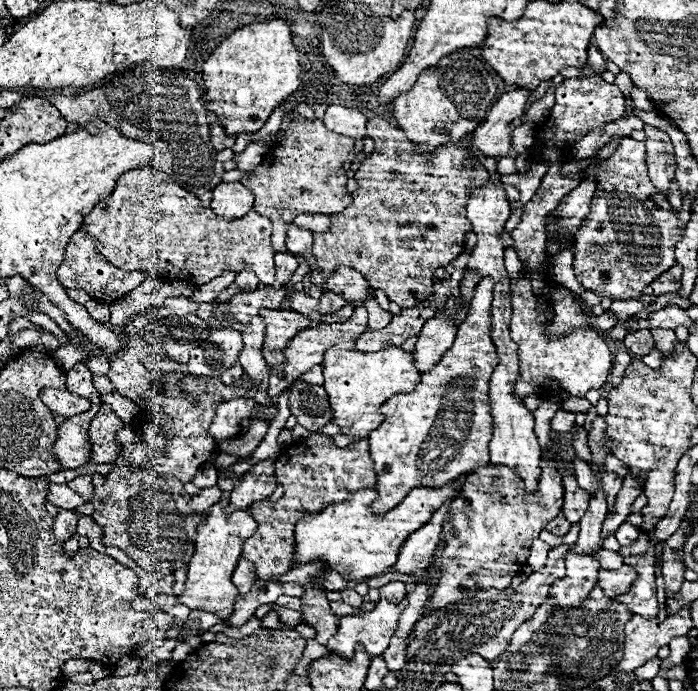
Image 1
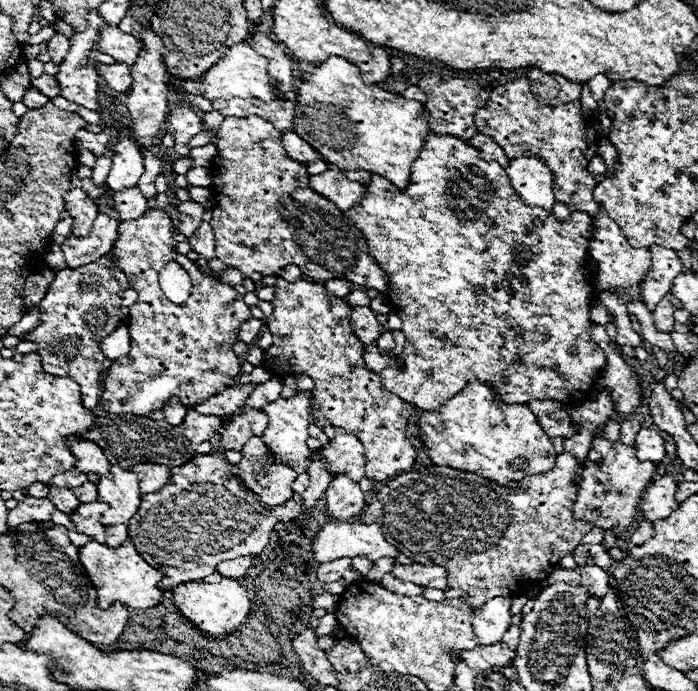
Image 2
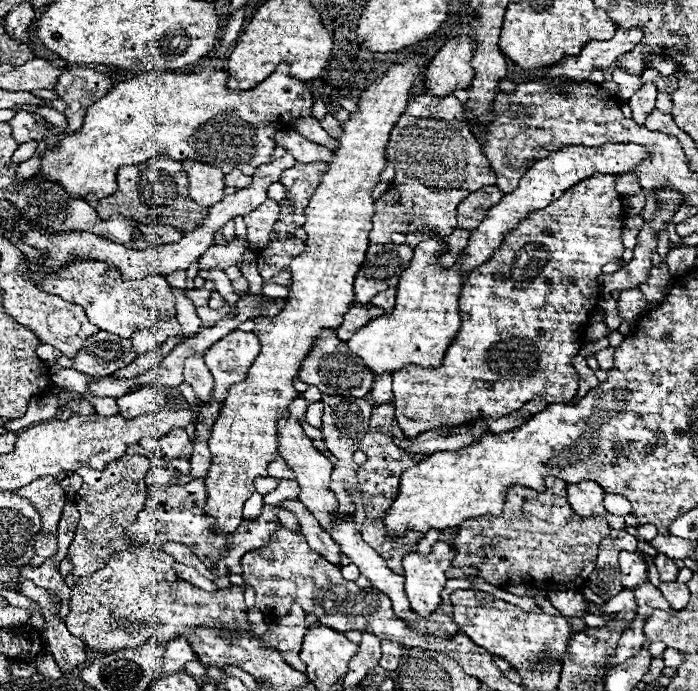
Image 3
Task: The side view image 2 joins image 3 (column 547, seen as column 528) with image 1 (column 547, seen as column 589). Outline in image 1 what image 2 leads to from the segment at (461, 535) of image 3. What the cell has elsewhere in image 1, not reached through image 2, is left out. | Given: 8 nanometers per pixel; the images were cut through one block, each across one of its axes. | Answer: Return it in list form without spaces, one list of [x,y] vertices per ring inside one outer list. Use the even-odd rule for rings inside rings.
[[[556,516],[550,524],[546,524],[546,532],[550,534],[556,534],[556,536],[564,536],[570,532],[570,522],[564,518],[564,516]]]

